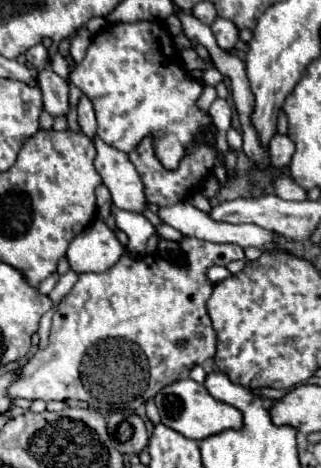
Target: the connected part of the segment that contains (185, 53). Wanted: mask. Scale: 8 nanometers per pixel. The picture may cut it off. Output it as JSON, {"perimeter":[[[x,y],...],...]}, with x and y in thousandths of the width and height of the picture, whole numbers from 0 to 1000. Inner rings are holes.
{"perimeter":[[[601,103],[564,107],[564,124],[570,124],[570,137],[576,137],[576,145],[583,145],[589,154],[595,154],[595,150],[645,150],[651,141],[664,141],[651,128],[626,128]]]}

